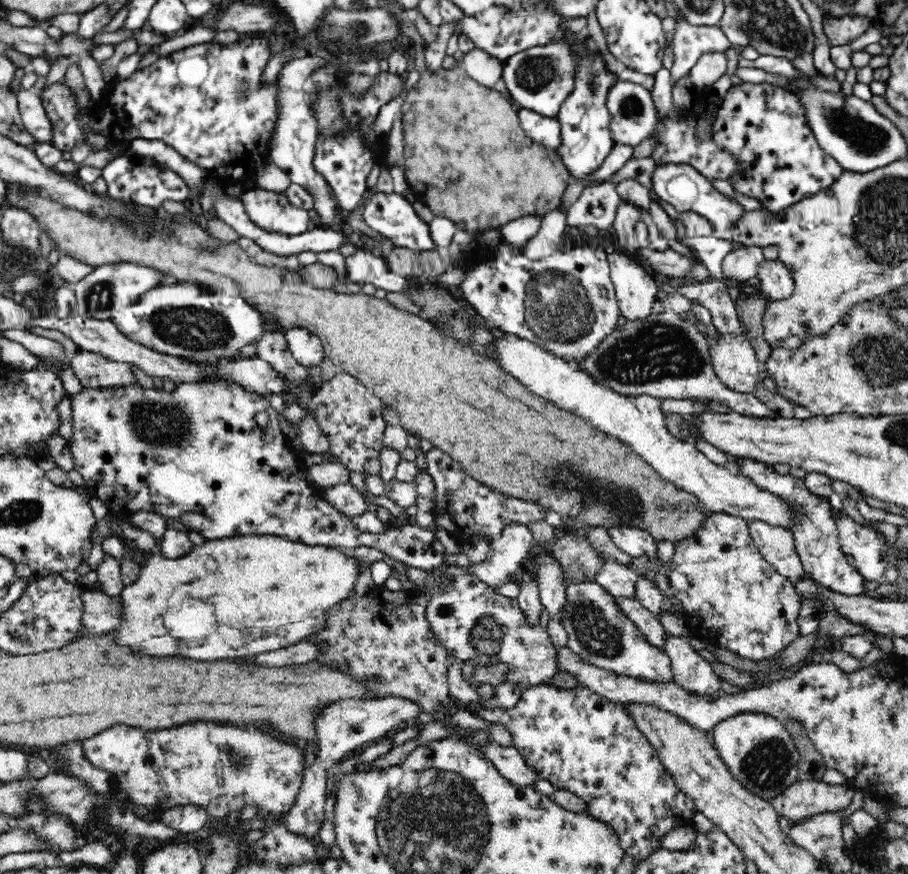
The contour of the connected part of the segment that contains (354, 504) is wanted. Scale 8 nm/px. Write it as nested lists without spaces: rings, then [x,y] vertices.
[[[350,481],[328,488],[322,497],[348,518],[368,512],[368,503]]]

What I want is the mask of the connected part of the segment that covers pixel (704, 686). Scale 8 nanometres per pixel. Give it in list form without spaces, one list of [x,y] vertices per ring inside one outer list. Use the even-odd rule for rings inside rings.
[[[668,632],[663,633],[662,646],[672,660],[677,684],[686,690],[697,692],[698,694],[712,694],[720,688],[720,679],[708,660],[704,659],[704,651],[697,652],[690,644],[689,638],[683,636],[672,636]]]

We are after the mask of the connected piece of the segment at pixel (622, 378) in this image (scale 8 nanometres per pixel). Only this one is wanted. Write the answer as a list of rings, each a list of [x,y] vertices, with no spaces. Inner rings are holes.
[[[667,309],[666,312],[652,313],[646,320],[639,323],[626,323],[623,330],[614,330],[606,340],[580,365],[584,370],[592,373],[596,380],[602,384],[607,384],[624,395],[649,395],[660,400],[665,399],[687,399],[691,397],[705,398],[707,400],[720,401],[729,406],[734,412],[739,412],[750,417],[761,419],[776,419],[778,415],[772,411],[760,398],[756,398],[753,393],[740,394],[732,392],[722,385],[716,378],[712,367],[710,367],[710,357],[708,357],[708,347],[706,339],[700,331],[692,324],[688,324],[680,317],[679,313]]]

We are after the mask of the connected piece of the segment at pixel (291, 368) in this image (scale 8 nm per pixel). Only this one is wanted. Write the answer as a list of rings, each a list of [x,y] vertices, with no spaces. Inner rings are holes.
[[[282,331],[264,332],[257,343],[256,356],[268,361],[278,372],[285,372],[296,387],[307,378],[305,368],[298,365],[292,356],[285,334]]]

